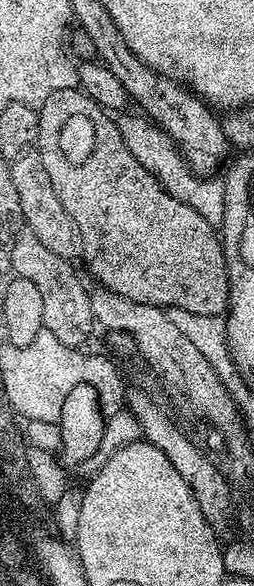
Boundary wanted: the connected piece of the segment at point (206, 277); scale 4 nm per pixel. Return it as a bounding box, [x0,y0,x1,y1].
[36,87,230,317]

